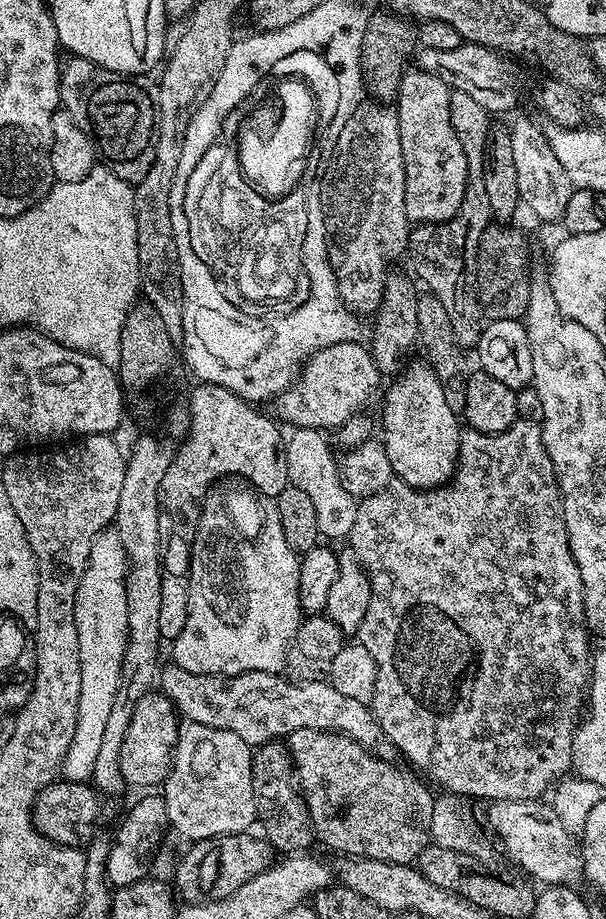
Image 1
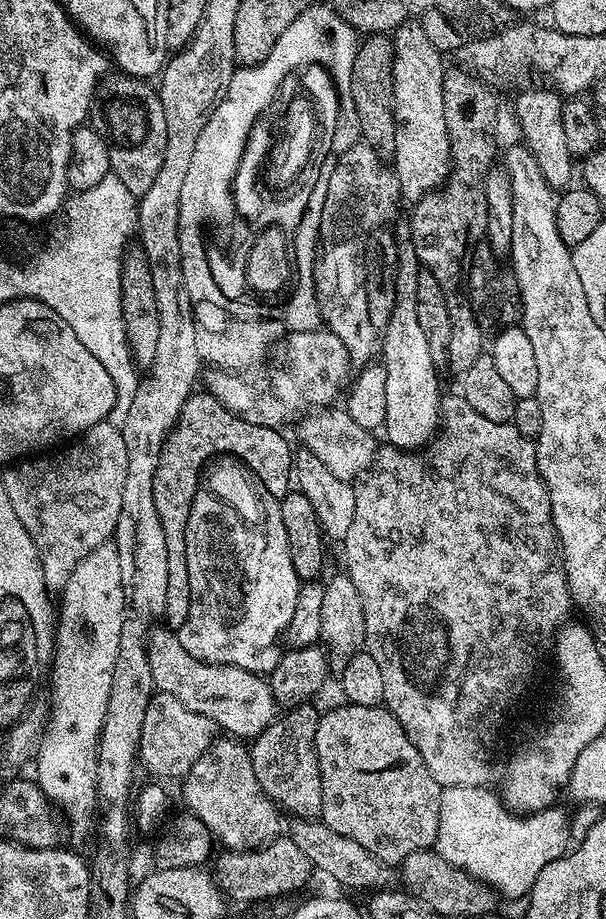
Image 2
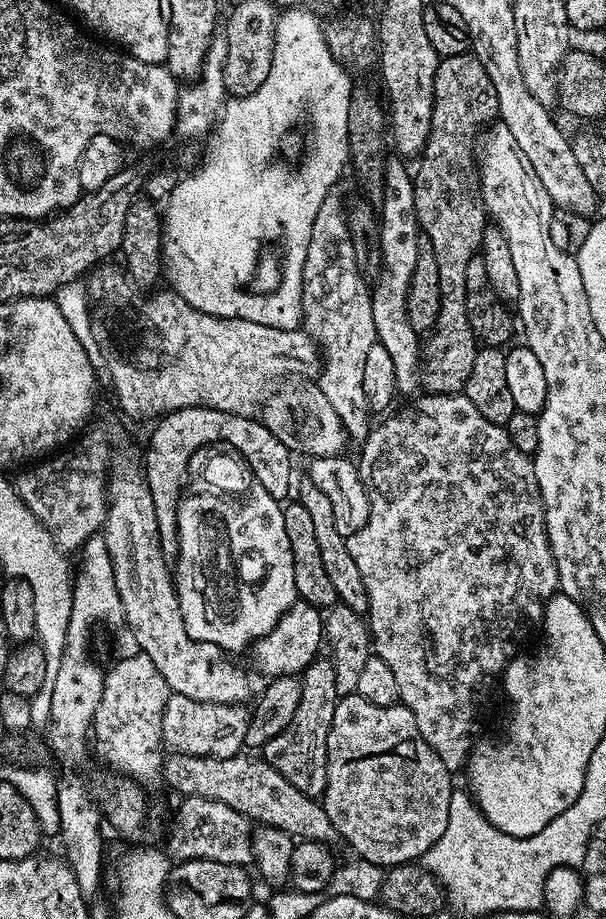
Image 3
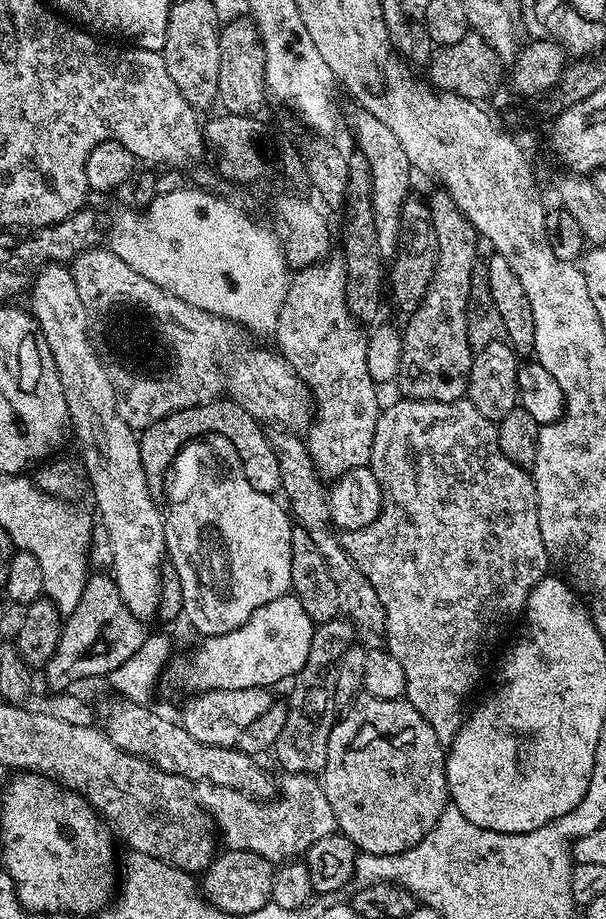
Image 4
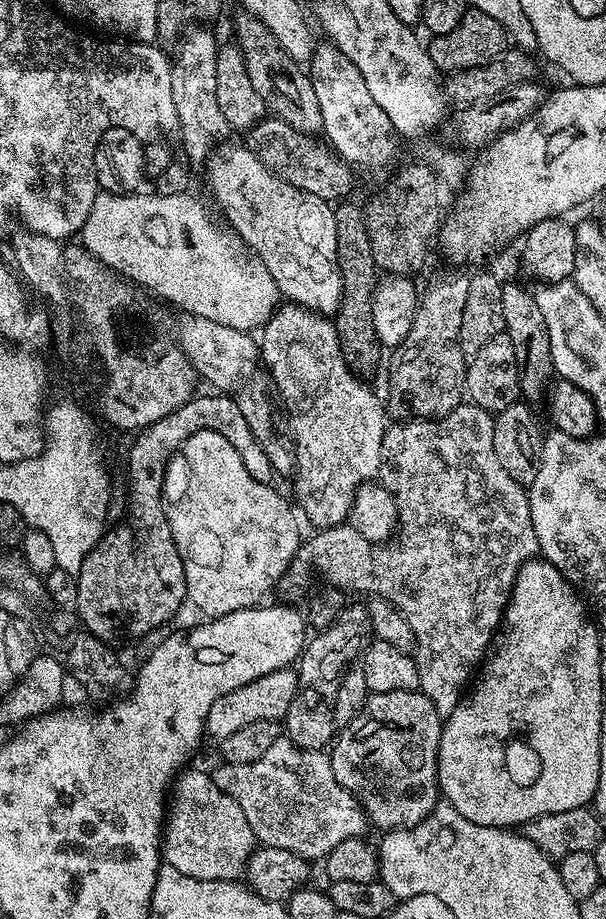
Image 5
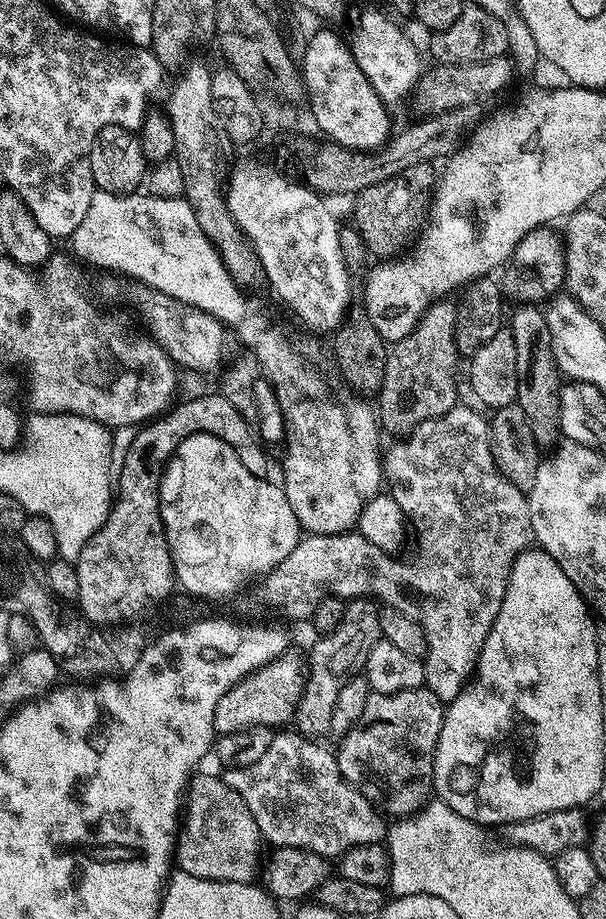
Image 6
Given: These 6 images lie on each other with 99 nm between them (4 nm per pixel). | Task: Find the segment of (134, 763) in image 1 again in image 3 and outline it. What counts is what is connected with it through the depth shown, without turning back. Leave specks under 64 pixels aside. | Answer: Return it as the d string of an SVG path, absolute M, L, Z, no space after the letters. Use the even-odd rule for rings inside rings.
M172 694L162 713L163 743L172 747L173 753L182 756L216 756L230 758L241 755L245 747L249 709L244 704L219 704L198 702L185 696Z

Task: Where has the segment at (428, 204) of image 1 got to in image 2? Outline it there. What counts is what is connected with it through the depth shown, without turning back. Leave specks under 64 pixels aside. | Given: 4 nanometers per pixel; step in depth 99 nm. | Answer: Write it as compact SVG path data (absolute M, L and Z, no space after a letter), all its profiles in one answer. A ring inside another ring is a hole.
M419 22L398 26L391 33L394 50L394 122L396 137L390 160L394 165L400 195L415 202L436 191L452 170L450 138L446 130L446 114L442 110L442 82L446 71L445 57L422 34Z

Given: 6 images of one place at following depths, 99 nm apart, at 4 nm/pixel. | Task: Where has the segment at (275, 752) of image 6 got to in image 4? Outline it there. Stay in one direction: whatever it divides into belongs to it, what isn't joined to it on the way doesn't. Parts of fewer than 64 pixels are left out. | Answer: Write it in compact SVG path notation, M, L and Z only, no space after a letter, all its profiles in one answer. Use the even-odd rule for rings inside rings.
M303 772L285 773L282 778L277 796L267 800L254 799L232 787L204 781L195 783L196 798L217 826L227 849L251 851L267 860L282 862L305 855L314 842L335 835L336 819L323 783L315 775Z

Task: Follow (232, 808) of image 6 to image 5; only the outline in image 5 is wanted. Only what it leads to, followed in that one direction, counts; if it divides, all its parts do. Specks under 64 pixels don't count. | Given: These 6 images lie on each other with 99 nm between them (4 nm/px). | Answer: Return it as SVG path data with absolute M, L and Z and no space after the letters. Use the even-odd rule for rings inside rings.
M191 768L181 771L170 788L176 801L171 801L162 825L163 863L190 878L236 880L245 871L256 836L235 798L220 790L208 772Z

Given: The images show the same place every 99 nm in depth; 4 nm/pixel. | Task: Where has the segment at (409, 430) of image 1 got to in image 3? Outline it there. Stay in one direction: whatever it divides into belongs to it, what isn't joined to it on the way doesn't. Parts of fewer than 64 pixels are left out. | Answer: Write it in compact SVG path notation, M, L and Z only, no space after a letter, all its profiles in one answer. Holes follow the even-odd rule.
M400 158L389 159L386 166L384 198L378 208L378 227L382 242L384 267L378 277L380 285L371 289L374 310L374 330L379 344L386 346L394 361L396 390L401 397L415 397L421 391L422 336L410 326L410 314L406 302L410 294L410 280L414 278L414 266L418 266L418 254L422 243L420 223L414 210L414 176Z

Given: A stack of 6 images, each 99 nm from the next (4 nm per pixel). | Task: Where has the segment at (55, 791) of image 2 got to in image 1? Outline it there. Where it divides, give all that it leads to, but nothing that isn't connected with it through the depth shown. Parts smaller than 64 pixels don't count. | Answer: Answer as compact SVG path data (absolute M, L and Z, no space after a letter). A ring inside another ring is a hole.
M115 527L104 528L94 538L94 546L90 546L88 569L78 582L78 594L74 602L74 622L78 626L78 658L82 686L78 694L78 714L74 726L74 738L70 742L70 750L66 750L62 776L65 780L91 781L94 774L94 762L98 758L98 749L102 746L102 737L106 731L106 721L110 710L114 707L114 694L118 694L120 675L122 674L122 658L126 654L128 641L128 622L126 620L126 578L128 577L128 559L126 546L122 546L122 538Z

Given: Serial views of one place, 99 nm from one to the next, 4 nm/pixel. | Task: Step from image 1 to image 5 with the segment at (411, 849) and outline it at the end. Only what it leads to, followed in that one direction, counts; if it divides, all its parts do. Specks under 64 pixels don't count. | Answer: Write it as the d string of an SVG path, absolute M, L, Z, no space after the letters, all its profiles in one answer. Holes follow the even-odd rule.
M394 690L393 692L374 692L369 695L368 700L364 703L364 709L359 712L349 724L343 725L335 737L334 743L330 748L330 757L333 764L334 776L346 791L355 796L364 814L367 816L369 825L377 824L380 830L395 830L397 828L413 828L418 822L422 822L427 816L432 815L438 803L438 797L441 795L440 786L436 783L438 778L438 746L440 745L440 730L442 727L442 713L436 709L434 702L426 698L424 693L417 690L407 692L406 690Z

